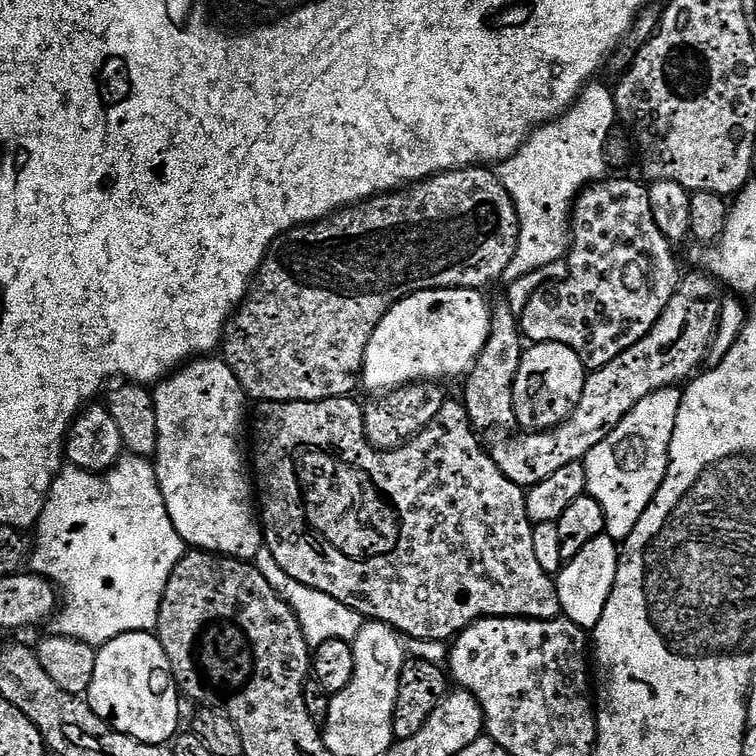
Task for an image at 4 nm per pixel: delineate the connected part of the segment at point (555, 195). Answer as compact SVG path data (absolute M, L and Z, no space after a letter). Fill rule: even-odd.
M608 102L608 112L604 116L596 116L596 120L585 120L580 128L572 128L572 136L564 140L560 132L548 132L544 136L544 148L552 148L544 160L530 160L530 145L523 144L516 155L509 161L510 172L514 175L514 182L507 189L509 198L513 200L514 219L520 223L520 237L516 256L503 274L503 279L520 280L539 268L548 268L565 259L570 247L570 217L572 205L576 197L585 188L603 181L610 165L608 158L600 160L600 140L608 140L617 127L615 103ZM592 124L596 124L596 132L592 132ZM596 140L596 144L592 144ZM596 148L596 152L592 152Z

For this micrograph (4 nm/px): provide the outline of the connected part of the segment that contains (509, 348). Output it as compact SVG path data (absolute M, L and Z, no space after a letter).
M495 305L492 308L492 329L486 346L480 351L480 357L463 381L465 384L462 403L468 412L468 419L472 421L473 429L508 428L516 424L512 390L522 355L520 336L522 340L522 328L521 325L520 328L516 325L516 316L512 313L511 306Z

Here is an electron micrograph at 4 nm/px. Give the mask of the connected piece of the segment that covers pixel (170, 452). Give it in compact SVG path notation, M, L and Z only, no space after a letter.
M216 358L193 359L161 380L152 392L152 405L158 424L158 446L154 457L158 486L162 490L162 498L166 498L170 522L174 522L174 530L178 530L185 545L198 548L201 552L252 562L264 543L264 534L254 503L250 464L244 461L244 452L240 449L246 397L237 369L212 359Z

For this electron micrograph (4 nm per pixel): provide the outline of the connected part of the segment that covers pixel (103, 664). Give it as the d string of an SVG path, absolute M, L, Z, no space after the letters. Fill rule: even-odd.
M152 632L122 634L98 648L86 699L102 722L138 742L167 745L182 728L182 693L172 676L162 642Z

